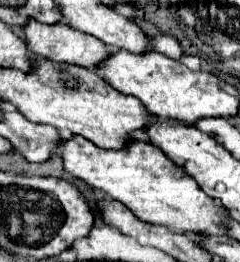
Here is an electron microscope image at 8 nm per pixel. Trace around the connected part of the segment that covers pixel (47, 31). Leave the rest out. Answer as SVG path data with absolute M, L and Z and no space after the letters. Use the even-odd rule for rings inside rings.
M29 22L29 26L25 26L23 34L25 34L25 40L29 42L29 50L33 50L35 56L47 58L47 60L53 60L53 62L75 64L75 66L83 66L83 68L89 68L89 70L97 70L97 66L113 54L113 50L109 46L101 44L97 38L83 34L79 30L73 30L67 24L45 26L41 22Z

